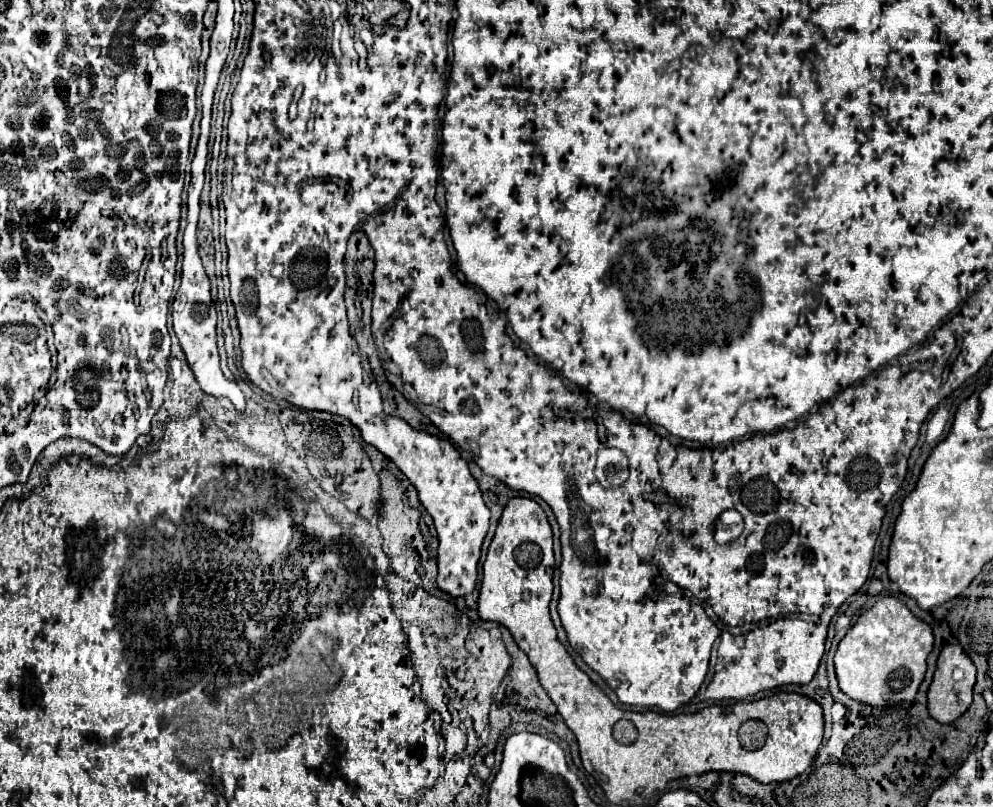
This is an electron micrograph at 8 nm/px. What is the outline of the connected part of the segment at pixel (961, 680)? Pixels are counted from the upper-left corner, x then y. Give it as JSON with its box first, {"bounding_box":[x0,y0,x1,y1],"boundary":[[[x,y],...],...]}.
{"bounding_box":[928,642,976,724],"boundary":[[[958,642],[944,646],[940,656],[938,656],[934,680],[932,680],[930,690],[928,690],[928,712],[930,712],[930,716],[942,724],[950,724],[950,722],[958,720],[968,710],[968,706],[972,704],[974,682],[976,682],[976,666],[970,660],[970,656],[966,656],[964,648]]]}

